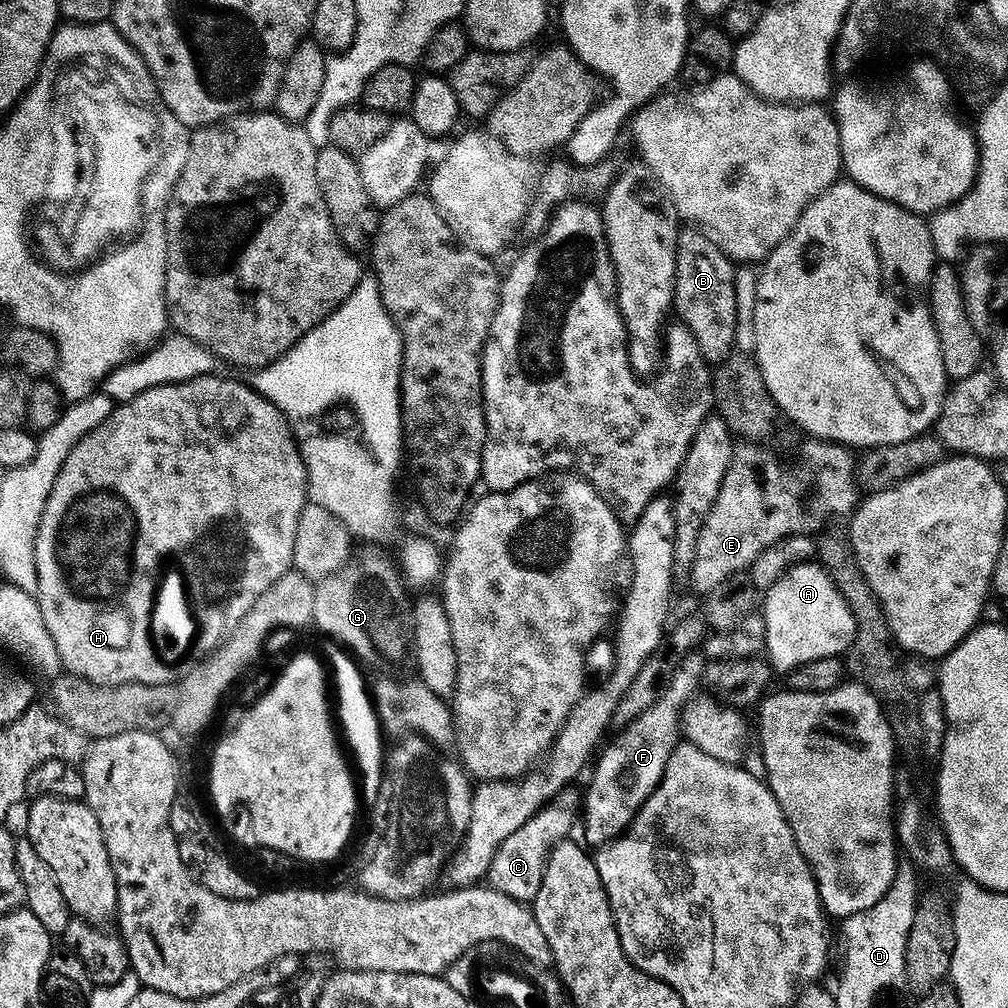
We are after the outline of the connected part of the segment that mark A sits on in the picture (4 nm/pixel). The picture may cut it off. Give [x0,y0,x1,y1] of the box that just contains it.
[762,563,856,674]

